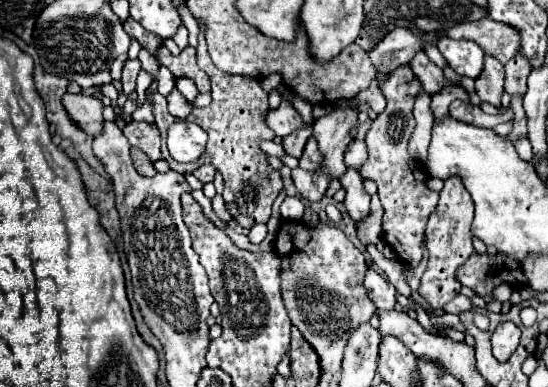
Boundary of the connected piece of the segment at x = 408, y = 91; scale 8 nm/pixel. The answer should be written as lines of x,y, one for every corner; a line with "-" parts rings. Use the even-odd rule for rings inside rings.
403,65
395,69
389,79
381,85
383,95
387,99
385,111
373,121
373,127
369,129
365,143
369,149
369,157
359,169
365,179
371,179
379,187
379,199
383,205
383,241
393,249
399,261
411,265
413,269
421,263
423,251
421,243
425,237
425,225
429,215
437,207
437,191
431,191
427,187
427,171
423,165
419,165
407,151
407,143
411,139
411,133
415,129
413,119
413,103
415,95
421,89
421,83
417,83
417,77
413,75
409,65

